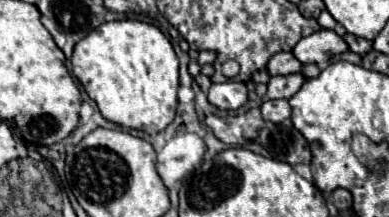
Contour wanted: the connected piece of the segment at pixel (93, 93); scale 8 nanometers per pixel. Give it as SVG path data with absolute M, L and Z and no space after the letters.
M115 20L105 22L89 36L79 40L73 48L73 74L83 84L89 98L99 106L103 118L145 134L157 134L167 128L175 118L177 88L179 88L179 60L169 38L153 24L139 20Z

